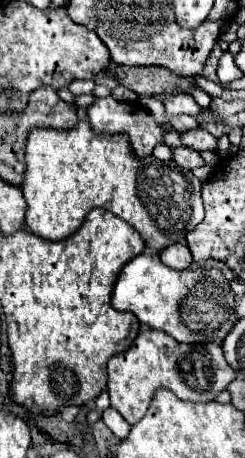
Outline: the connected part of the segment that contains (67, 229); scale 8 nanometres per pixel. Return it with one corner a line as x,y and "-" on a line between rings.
79,121
71,129
45,129
35,127
27,137
25,147
25,179
21,191
27,201
25,225
31,233
43,239
57,241
73,235
83,223
85,215
95,209
109,209
129,225
133,225
145,243
161,251
171,243
185,243
185,233
203,221
203,201
201,201
201,181
193,177
191,171
179,167
173,161
157,161
155,157
139,159
131,153
127,135
123,133
95,133
89,121

